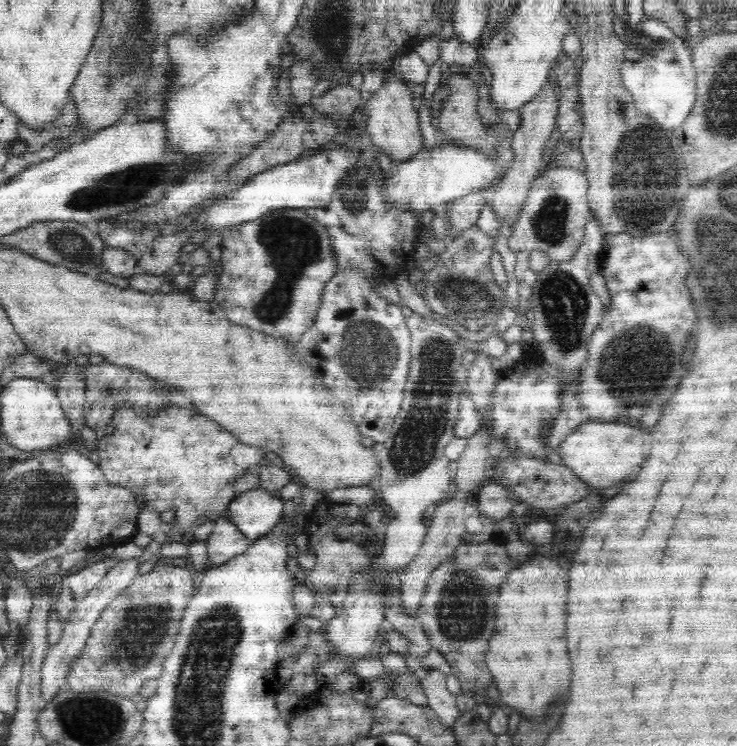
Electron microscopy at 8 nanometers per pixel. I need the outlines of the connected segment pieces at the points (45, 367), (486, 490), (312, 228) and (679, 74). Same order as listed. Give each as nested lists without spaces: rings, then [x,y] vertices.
[[[30,352],[22,354],[4,371],[3,379],[8,382],[15,378],[34,378],[55,386],[59,378],[50,369],[49,362]]]
[[[494,480],[484,483],[473,501],[478,510],[494,522],[506,518],[514,505],[518,504],[518,499],[512,499],[508,491]]]
[[[274,209],[259,220],[222,230],[218,238],[222,241],[220,261],[223,273],[218,276],[214,301],[224,310],[228,320],[293,345],[297,343],[314,324],[324,287],[337,273],[326,227],[308,216],[305,209]]]
[[[674,36],[680,52],[674,62],[664,62],[662,57],[650,52],[644,60],[624,59],[622,63],[622,85],[632,95],[633,105],[642,114],[656,120],[662,128],[675,129],[690,114],[697,97],[697,74],[693,65],[692,41]]]

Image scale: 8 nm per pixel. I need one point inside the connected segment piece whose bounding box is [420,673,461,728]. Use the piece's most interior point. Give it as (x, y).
(441, 701)

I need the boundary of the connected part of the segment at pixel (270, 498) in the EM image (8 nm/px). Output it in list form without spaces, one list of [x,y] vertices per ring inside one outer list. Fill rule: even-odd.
[[[263,489],[238,495],[226,508],[225,514],[238,530],[251,541],[266,536],[283,518],[284,501]]]

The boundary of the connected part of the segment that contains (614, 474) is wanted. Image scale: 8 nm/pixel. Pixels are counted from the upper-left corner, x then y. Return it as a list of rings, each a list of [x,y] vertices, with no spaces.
[[[590,420],[568,434],[557,453],[563,465],[572,469],[578,479],[592,488],[605,490],[622,480],[627,480],[626,476],[630,476],[630,472],[636,472],[634,468],[644,462],[642,446],[644,440],[636,427],[618,422]]]

